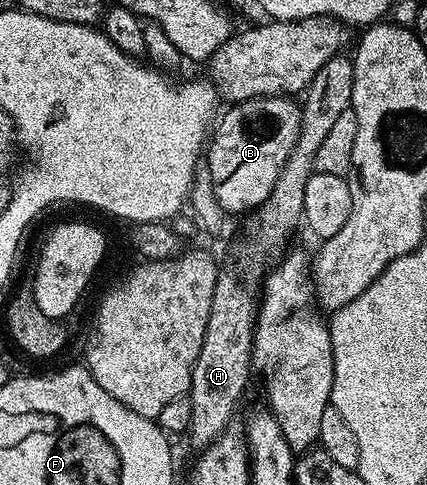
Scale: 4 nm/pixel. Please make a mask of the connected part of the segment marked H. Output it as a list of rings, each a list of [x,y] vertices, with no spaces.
[[[341,55],[322,63],[322,71],[318,71],[314,75],[314,79],[302,94],[300,134],[294,143],[294,151],[290,151],[290,159],[286,159],[270,195],[247,218],[247,220],[249,219],[248,234],[245,235],[244,241],[238,242],[236,250],[232,253],[232,258],[225,265],[223,262],[219,266],[216,274],[216,286],[214,287],[214,299],[210,303],[210,319],[206,323],[206,335],[202,339],[202,351],[198,351],[198,359],[194,363],[192,387],[187,394],[192,404],[192,418],[187,436],[192,437],[196,447],[203,447],[215,441],[221,433],[231,426],[228,424],[232,421],[232,412],[235,411],[236,404],[239,403],[240,396],[243,395],[244,388],[248,385],[248,376],[254,373],[252,333],[256,329],[256,311],[260,307],[264,279],[289,248],[288,240],[291,239],[292,232],[298,227],[301,228],[304,216],[304,188],[306,187],[306,179],[314,169],[312,157],[318,155],[318,147],[326,140],[326,135],[332,130],[333,124],[338,120],[338,115],[342,115],[342,111],[350,108],[353,91],[354,67],[352,66],[351,56]]]

